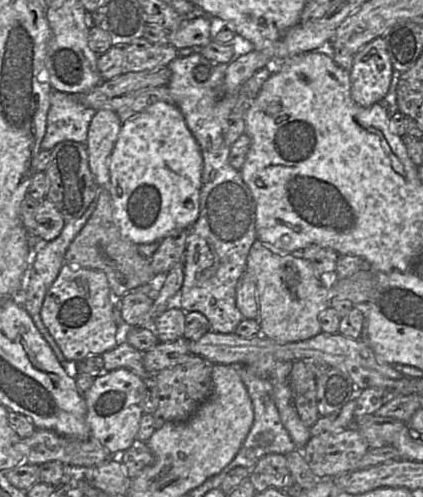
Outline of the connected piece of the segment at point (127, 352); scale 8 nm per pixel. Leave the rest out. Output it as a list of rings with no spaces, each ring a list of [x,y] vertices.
[[[128,342],[117,345],[114,349],[103,353],[104,371],[110,372],[125,368],[139,376],[142,380],[153,377],[143,364],[144,353],[131,346]]]

